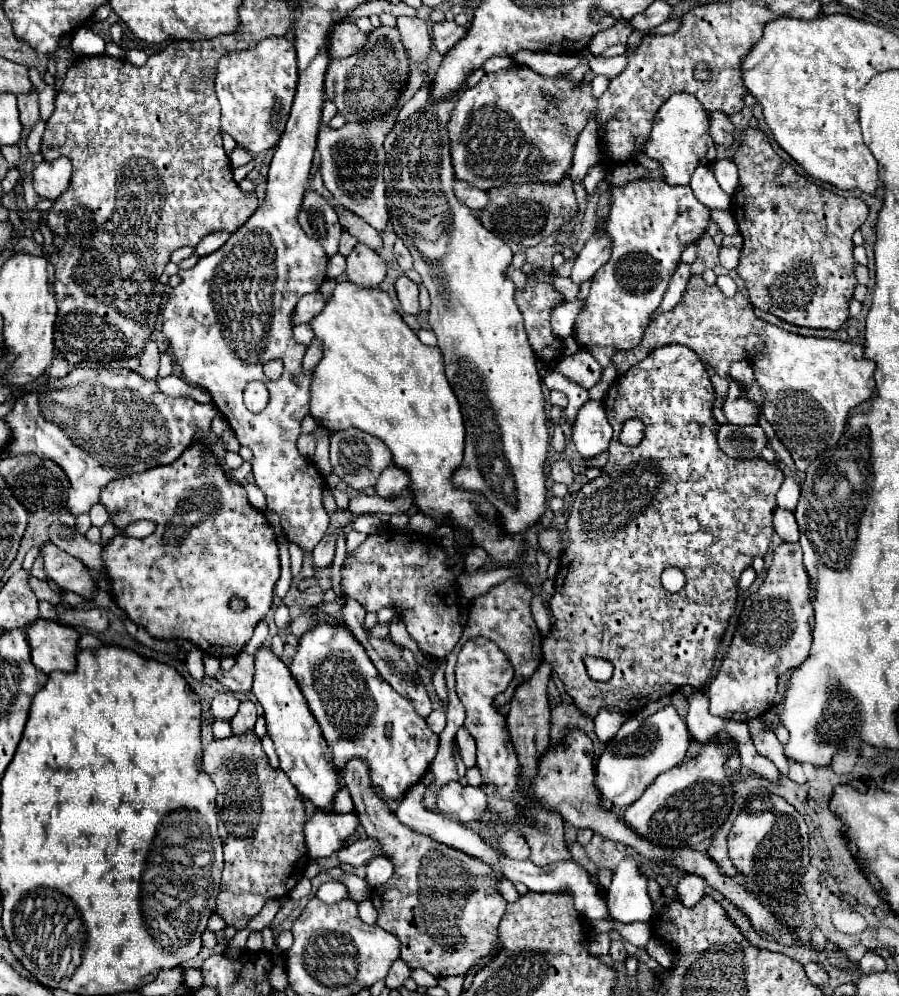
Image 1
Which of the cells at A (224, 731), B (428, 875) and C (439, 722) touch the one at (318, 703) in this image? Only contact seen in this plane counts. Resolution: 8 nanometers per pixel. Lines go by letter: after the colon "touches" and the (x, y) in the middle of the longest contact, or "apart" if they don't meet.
A: apart
B: touches (369, 775)
C: touches (429, 727)

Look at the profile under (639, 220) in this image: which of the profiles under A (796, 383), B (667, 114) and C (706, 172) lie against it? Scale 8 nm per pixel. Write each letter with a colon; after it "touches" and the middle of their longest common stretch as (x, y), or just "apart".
A: touches (640, 339)
B: touches (674, 185)
C: touches (697, 198)

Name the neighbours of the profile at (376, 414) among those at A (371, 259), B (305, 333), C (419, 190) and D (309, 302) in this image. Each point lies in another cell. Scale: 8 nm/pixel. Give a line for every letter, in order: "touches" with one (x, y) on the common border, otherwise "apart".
A: touches (361, 286)
B: touches (312, 329)
C: touches (464, 447)
D: touches (319, 312)

